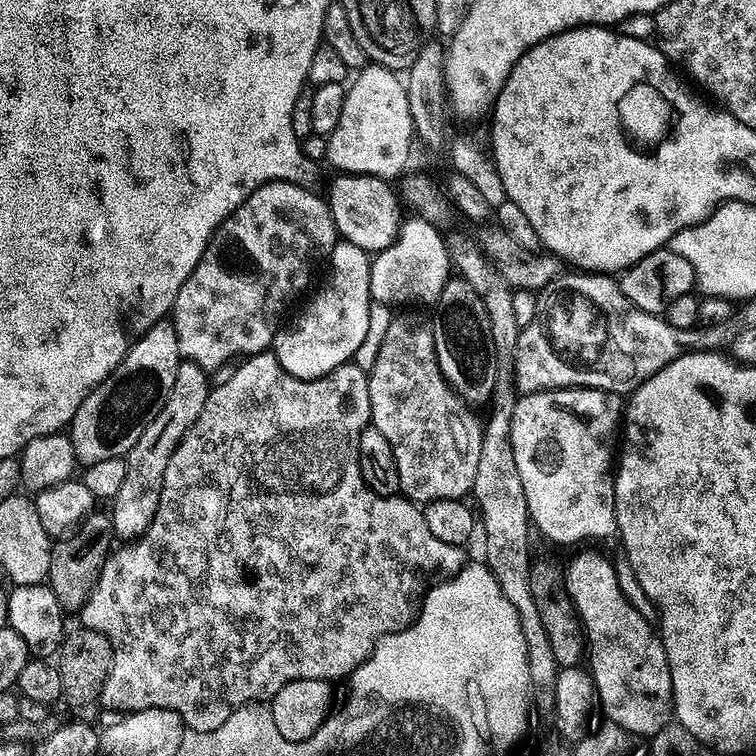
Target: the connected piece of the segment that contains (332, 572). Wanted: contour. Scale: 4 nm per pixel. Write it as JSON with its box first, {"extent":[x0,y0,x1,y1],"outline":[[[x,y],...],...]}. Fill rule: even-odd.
{"extent":[78,350,466,732],"outline":[[[268,350],[257,352],[256,355],[247,357],[241,364],[244,365],[241,368],[234,369],[229,374],[228,380],[222,381],[217,388],[215,385],[209,391],[206,406],[202,406],[202,414],[198,414],[198,422],[194,422],[194,426],[190,426],[190,430],[184,435],[182,442],[174,450],[174,454],[170,458],[170,466],[166,466],[162,498],[158,502],[158,510],[154,514],[150,526],[146,529],[143,536],[131,546],[117,547],[109,555],[108,561],[102,566],[102,574],[98,578],[90,598],[84,603],[84,607],[78,613],[78,619],[81,620],[79,623],[83,627],[101,632],[112,644],[112,665],[109,668],[109,676],[106,678],[104,689],[101,690],[98,700],[100,704],[104,703],[106,707],[113,708],[116,714],[141,712],[151,708],[165,708],[180,715],[180,723],[185,729],[194,732],[213,732],[218,730],[218,726],[222,726],[222,722],[226,722],[226,718],[230,718],[232,709],[241,708],[243,704],[267,701],[269,698],[276,696],[278,690],[282,690],[282,686],[286,686],[295,680],[337,682],[336,680],[342,679],[343,676],[344,679],[351,677],[352,673],[358,670],[358,666],[362,666],[371,658],[372,653],[376,651],[378,642],[382,638],[386,638],[395,632],[406,630],[416,621],[416,617],[420,614],[422,601],[429,588],[439,584],[441,580],[451,580],[453,576],[457,576],[464,569],[466,563],[466,557],[464,557],[464,554],[466,554],[465,549],[458,546],[450,546],[446,542],[441,542],[439,538],[434,538],[434,534],[430,534],[430,526],[426,526],[426,518],[421,505],[400,494],[394,496],[374,494],[374,490],[370,490],[370,486],[366,486],[366,482],[362,478],[360,459],[358,458],[358,442],[360,441],[360,431],[369,427],[372,419],[368,374],[365,369],[358,367],[354,362],[349,362],[338,366],[330,374],[326,374],[317,380],[303,380],[302,378],[294,378],[294,374],[286,374],[286,370],[282,370],[278,358]]]}

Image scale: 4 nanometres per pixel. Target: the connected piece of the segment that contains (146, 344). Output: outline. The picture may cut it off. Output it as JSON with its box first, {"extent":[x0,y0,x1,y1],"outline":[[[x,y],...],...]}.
{"extent":[70,319,181,466],"outline":[[[171,319],[159,320],[149,332],[145,332],[133,343],[119,366],[107,378],[101,380],[97,388],[93,388],[92,393],[82,402],[82,406],[78,406],[70,425],[70,435],[77,461],[87,466],[94,462],[103,462],[106,458],[127,457],[134,442],[142,438],[142,430],[146,430],[146,426],[150,426],[150,422],[158,418],[158,410],[166,406],[166,398],[170,398],[170,390],[174,390],[174,374],[181,362],[178,338]]]}

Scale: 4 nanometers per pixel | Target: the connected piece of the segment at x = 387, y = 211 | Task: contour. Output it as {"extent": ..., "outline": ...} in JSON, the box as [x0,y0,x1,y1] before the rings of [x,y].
{"extent":[330,174,402,254],"outline":[[[340,174],[332,184],[330,207],[336,231],[354,246],[362,246],[369,254],[377,254],[395,243],[402,225],[402,204],[393,185],[379,176]]]}

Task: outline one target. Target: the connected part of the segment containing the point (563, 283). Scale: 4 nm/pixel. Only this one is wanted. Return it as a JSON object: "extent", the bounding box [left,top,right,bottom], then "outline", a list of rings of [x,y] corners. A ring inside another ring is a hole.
{"extent":[536,274,747,394],"outline":[[[567,274],[556,276],[547,286],[540,289],[536,297],[536,310],[546,310],[546,314],[550,314],[550,308],[552,308],[552,316],[556,314],[556,320],[562,322],[562,328],[556,328],[556,330],[562,330],[562,332],[550,332],[550,344],[552,344],[550,348],[562,348],[564,354],[560,354],[560,356],[566,356],[566,358],[572,358],[572,360],[582,358],[584,362],[590,362],[590,364],[594,364],[598,360],[598,364],[612,370],[612,378],[608,378],[608,382],[616,384],[616,386],[610,386],[610,392],[617,394],[634,392],[639,384],[644,384],[651,376],[658,374],[658,370],[664,369],[670,362],[676,360],[682,354],[682,350],[725,351],[732,346],[735,338],[738,338],[738,334],[747,328],[745,322],[737,318],[734,312],[724,322],[717,324],[706,326],[698,324],[694,328],[671,326],[665,317],[655,316],[646,310],[638,310],[638,306],[634,306],[634,302],[630,302],[630,298],[626,298],[626,294],[622,294],[619,283],[611,275],[572,275],[576,276],[567,276]],[[590,338],[594,340],[594,344],[604,346],[604,348],[600,348],[598,354],[596,354],[596,346],[594,346],[594,350],[584,346],[584,344],[590,344]]]}

